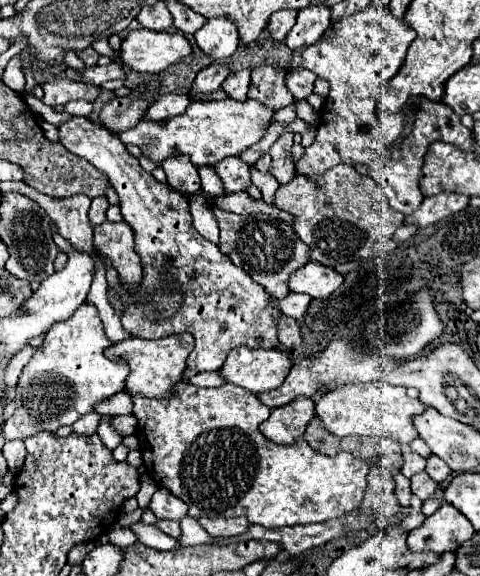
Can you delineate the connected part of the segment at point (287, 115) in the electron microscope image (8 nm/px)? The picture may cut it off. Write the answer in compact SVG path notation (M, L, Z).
M294 104L292 106L286 106L286 108L280 108L276 114L274 114L274 122L282 122L282 124L288 124L296 118L296 108Z

